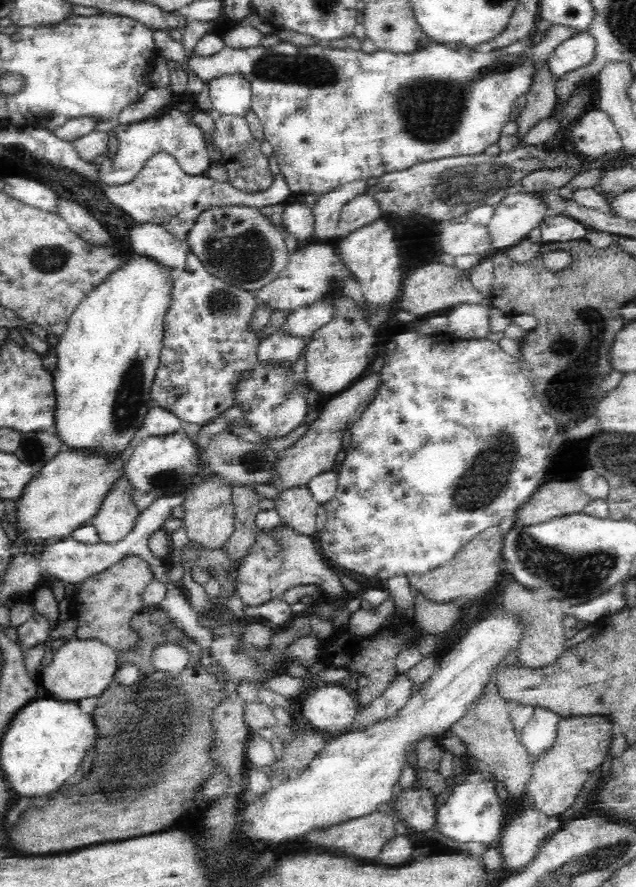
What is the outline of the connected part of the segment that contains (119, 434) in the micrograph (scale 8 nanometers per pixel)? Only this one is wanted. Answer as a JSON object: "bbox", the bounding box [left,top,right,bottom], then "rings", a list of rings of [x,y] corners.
{"bbox":[53,253,175,460],"rings":[[[134,253],[129,261],[110,273],[74,309],[66,330],[54,348],[58,357],[58,365],[53,372],[56,401],[54,426],[59,442],[70,448],[82,448],[78,452],[103,454],[109,460],[118,458],[135,442],[137,430],[149,410],[151,386],[161,360],[163,315],[170,303],[175,275],[174,270],[170,271],[166,265]]]}

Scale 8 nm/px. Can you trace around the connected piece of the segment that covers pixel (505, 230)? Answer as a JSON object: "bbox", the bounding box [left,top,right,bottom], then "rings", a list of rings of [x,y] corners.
{"bbox":[487,191,549,252],"rings":[[[508,191],[495,205],[494,216],[487,226],[493,252],[502,252],[527,239],[529,232],[549,214],[548,205],[538,193]]]}

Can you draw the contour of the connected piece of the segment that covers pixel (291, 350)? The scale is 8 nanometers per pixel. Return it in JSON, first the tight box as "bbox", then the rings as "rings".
{"bbox":[257,329,303,363],"rings":[[[279,329],[271,334],[258,346],[257,358],[260,360],[290,360],[295,363],[303,350],[303,338],[300,336],[284,335],[284,331]]]}

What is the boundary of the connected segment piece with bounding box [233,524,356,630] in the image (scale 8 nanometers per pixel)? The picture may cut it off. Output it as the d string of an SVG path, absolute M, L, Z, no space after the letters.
M285 524L265 533L260 531L249 553L244 555L244 558L241 558L237 564L233 578L235 592L238 593L244 605L260 606L269 600L280 598L281 594L293 586L316 584L323 590L324 597L333 599L338 605L342 605L342 610L334 618L334 629L348 629L348 620L352 612L349 612L346 604L356 594L344 588L336 572L328 568L324 559L311 535L296 533Z

